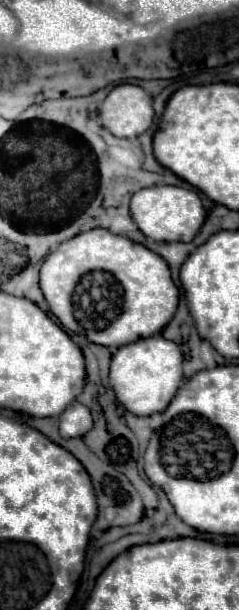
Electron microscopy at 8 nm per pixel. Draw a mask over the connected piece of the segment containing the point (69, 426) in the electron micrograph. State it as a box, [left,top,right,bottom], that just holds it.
[59,401,93,437]

